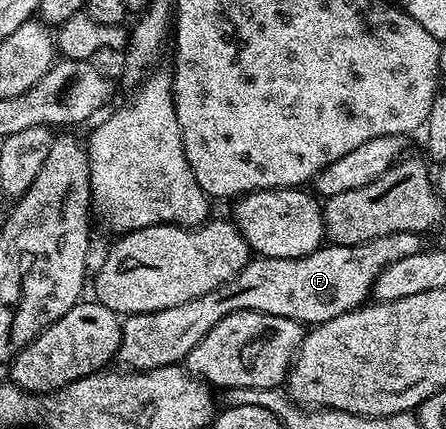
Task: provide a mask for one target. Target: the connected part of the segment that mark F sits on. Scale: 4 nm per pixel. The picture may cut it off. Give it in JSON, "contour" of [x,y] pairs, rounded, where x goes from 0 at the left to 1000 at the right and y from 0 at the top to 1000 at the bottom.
{"contour":[[[895,541],[892,545],[865,545],[839,555],[830,564],[812,564],[794,573],[767,573],[765,569],[735,569],[720,573],[691,597],[668,601],[590,601],[558,604],[556,618],[525,648],[480,676],[471,685],[453,685],[453,695],[426,695],[426,704],[408,704],[408,713],[381,713],[381,723],[345,723],[321,727],[307,737],[285,739],[274,755],[274,788],[265,839],[280,860],[307,867],[332,867],[341,858],[361,858],[374,848],[404,848],[419,841],[426,816],[498,751],[527,727],[585,727],[587,732],[614,732],[632,741],[666,746],[684,760],[706,760],[722,751],[740,751],[740,741],[758,741],[778,727],[791,727],[809,716],[834,690],[834,669],[843,662],[848,639],[865,629],[883,611],[901,601],[919,601],[919,592],[937,592],[946,585],[944,543]]]}

